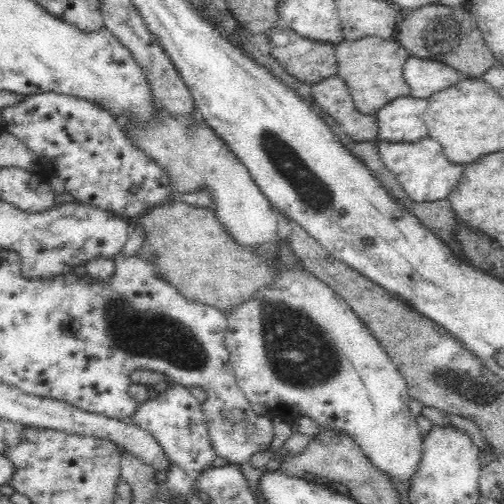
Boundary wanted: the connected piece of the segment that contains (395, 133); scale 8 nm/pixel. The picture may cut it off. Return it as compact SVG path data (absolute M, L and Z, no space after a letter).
M401 96L392 100L377 112L377 141L387 143L411 143L428 137L427 126L422 119L428 100Z

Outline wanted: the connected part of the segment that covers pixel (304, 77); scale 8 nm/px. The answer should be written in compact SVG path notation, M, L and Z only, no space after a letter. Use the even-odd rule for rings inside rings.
M282 25L280 28L271 28L266 34L271 56L284 66L288 74L298 78L300 82L317 83L337 74L338 61L334 44L308 40L306 37L296 34L291 28Z

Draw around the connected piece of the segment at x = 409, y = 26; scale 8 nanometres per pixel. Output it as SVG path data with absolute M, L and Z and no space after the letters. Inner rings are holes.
M438 3L401 13L394 38L421 59L434 59L460 72L464 78L480 77L488 68L499 64L485 44L477 22L466 7L448 7Z

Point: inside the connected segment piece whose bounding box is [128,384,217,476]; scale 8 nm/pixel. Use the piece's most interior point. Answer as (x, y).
(174, 419)

